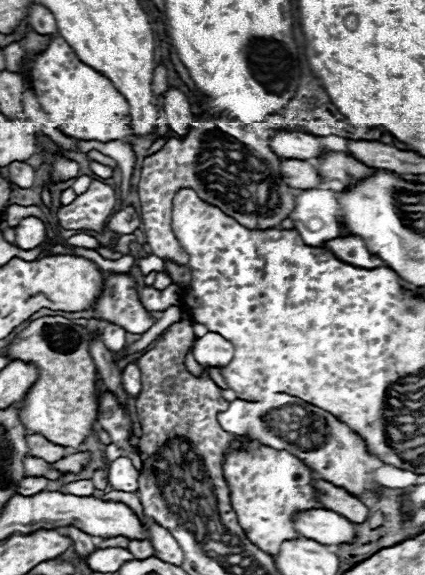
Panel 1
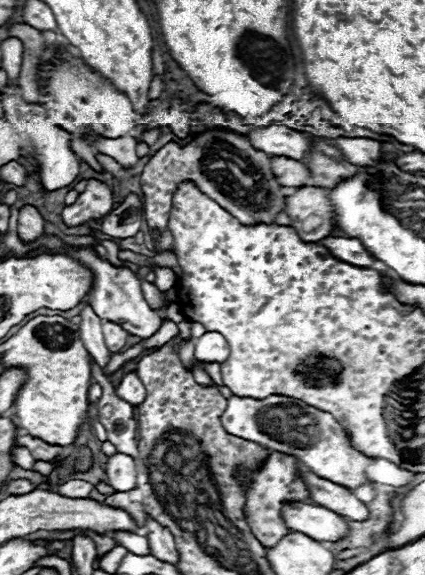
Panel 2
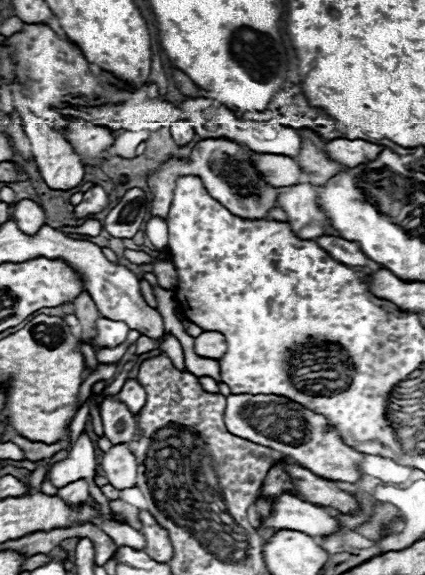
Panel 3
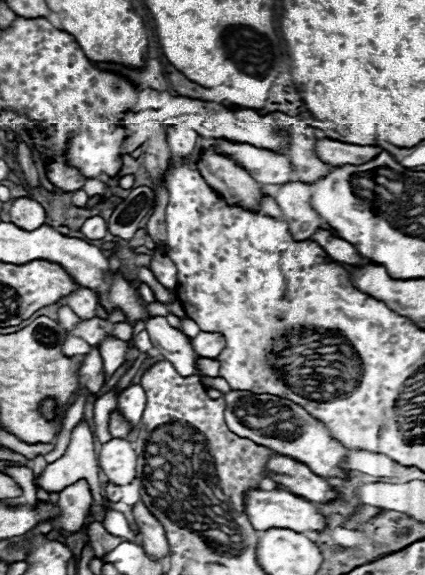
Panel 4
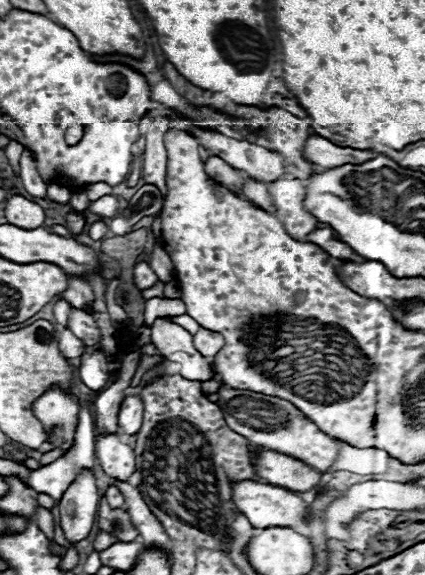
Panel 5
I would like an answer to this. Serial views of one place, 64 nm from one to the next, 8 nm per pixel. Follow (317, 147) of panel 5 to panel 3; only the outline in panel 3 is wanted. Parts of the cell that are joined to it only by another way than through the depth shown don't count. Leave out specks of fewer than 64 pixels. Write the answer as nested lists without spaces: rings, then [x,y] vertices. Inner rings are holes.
[[[348,138],[328,140],[326,150],[334,160],[338,160],[350,168],[372,162],[380,154],[378,144],[368,142],[368,140],[348,140]]]

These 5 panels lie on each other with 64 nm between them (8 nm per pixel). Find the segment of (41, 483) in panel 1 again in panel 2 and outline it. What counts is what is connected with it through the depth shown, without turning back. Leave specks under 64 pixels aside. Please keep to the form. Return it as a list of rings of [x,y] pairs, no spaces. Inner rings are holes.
[[[10,480],[8,486],[6,486],[6,490],[10,494],[28,494],[28,492],[32,492],[36,488],[40,488],[40,484],[32,484],[30,480]]]

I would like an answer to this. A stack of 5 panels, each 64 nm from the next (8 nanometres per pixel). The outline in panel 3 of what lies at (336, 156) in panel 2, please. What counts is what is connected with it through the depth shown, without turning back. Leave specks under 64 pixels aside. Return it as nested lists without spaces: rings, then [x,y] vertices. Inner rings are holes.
[[[300,130],[300,134],[302,134],[302,148],[294,160],[304,170],[304,180],[308,184],[324,186],[332,176],[348,170],[344,164],[328,158],[326,142],[320,136],[316,136],[310,130]]]

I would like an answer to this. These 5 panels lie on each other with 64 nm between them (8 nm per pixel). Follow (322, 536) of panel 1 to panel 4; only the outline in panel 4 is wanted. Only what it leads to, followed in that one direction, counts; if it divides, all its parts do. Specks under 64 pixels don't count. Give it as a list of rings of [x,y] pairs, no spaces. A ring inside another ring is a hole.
[[[254,490],[248,498],[246,514],[256,530],[290,528],[306,532],[326,528],[326,518],[320,510],[288,490]]]

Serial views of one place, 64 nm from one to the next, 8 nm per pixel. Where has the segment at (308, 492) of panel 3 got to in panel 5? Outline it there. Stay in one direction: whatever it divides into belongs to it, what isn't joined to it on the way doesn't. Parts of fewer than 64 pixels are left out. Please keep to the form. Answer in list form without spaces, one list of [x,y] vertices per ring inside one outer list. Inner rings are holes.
[[[264,450],[260,460],[256,462],[258,478],[294,490],[294,492],[310,492],[320,484],[320,474],[310,470],[304,462],[296,458],[286,458],[286,454],[278,454],[272,450]]]

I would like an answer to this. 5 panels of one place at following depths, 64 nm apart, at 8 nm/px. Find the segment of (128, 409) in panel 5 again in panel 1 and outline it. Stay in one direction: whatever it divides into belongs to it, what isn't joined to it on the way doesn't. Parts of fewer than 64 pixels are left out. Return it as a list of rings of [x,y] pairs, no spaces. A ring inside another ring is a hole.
[[[130,362],[124,370],[122,370],[122,382],[124,382],[124,388],[128,392],[130,398],[136,398],[140,394],[140,370],[136,366],[136,362]]]

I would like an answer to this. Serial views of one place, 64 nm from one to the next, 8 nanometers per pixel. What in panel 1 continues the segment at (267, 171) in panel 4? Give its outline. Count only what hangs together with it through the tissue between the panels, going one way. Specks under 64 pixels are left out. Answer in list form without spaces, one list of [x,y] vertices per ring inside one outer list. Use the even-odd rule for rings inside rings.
[[[282,160],[282,176],[286,178],[288,186],[310,190],[320,188],[322,178],[316,168],[308,160]]]

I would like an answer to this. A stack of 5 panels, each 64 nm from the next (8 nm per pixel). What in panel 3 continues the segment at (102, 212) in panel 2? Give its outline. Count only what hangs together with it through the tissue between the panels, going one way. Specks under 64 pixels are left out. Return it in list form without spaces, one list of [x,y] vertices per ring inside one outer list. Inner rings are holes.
[[[94,184],[94,188],[90,188],[90,190],[84,192],[82,202],[74,206],[74,216],[76,216],[76,218],[86,218],[86,216],[90,216],[90,214],[98,214],[98,212],[102,212],[108,204],[110,204],[110,200],[108,200],[106,190],[104,190],[100,184]]]

